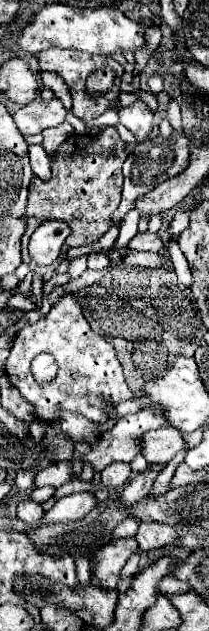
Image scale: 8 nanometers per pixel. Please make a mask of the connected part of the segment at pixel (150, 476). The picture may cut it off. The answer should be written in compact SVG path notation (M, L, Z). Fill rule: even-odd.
M152 465L148 471L144 473L138 473L130 479L130 483L124 487L122 495L120 495L120 501L124 507L132 507L134 503L138 503L140 499L144 499L144 495L148 495L156 475L164 469L164 465Z

